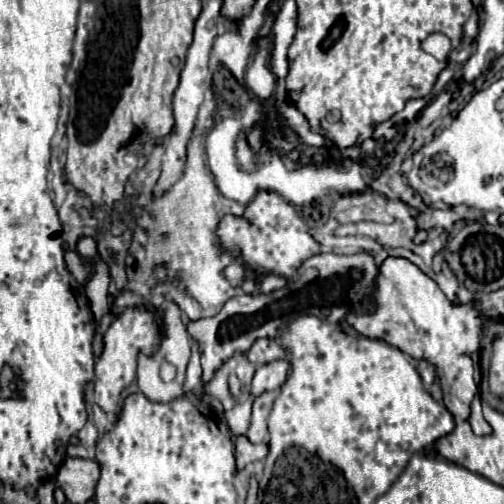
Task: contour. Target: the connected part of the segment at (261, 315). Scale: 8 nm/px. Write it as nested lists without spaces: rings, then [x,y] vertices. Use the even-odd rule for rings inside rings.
[[[367,251],[355,255],[319,253],[303,261],[297,273],[291,279],[287,279],[285,287],[271,293],[251,293],[251,295],[243,293],[239,297],[229,299],[215,317],[199,319],[187,325],[189,335],[197,339],[201,347],[203,379],[209,381],[215,369],[235,351],[243,353],[249,351],[249,347],[259,337],[275,337],[287,321],[299,315],[313,315],[329,323],[339,323],[349,313],[371,315],[377,309],[375,303],[377,277],[379,277],[379,265],[375,263],[373,253]]]

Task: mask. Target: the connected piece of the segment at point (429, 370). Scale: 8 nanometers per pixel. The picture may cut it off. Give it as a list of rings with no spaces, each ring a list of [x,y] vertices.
[[[419,361],[417,369],[419,369],[419,375],[421,375],[421,379],[423,379],[423,385],[425,385],[425,387],[431,387],[431,383],[437,379],[435,367],[433,367],[431,363],[427,363],[427,361]]]

